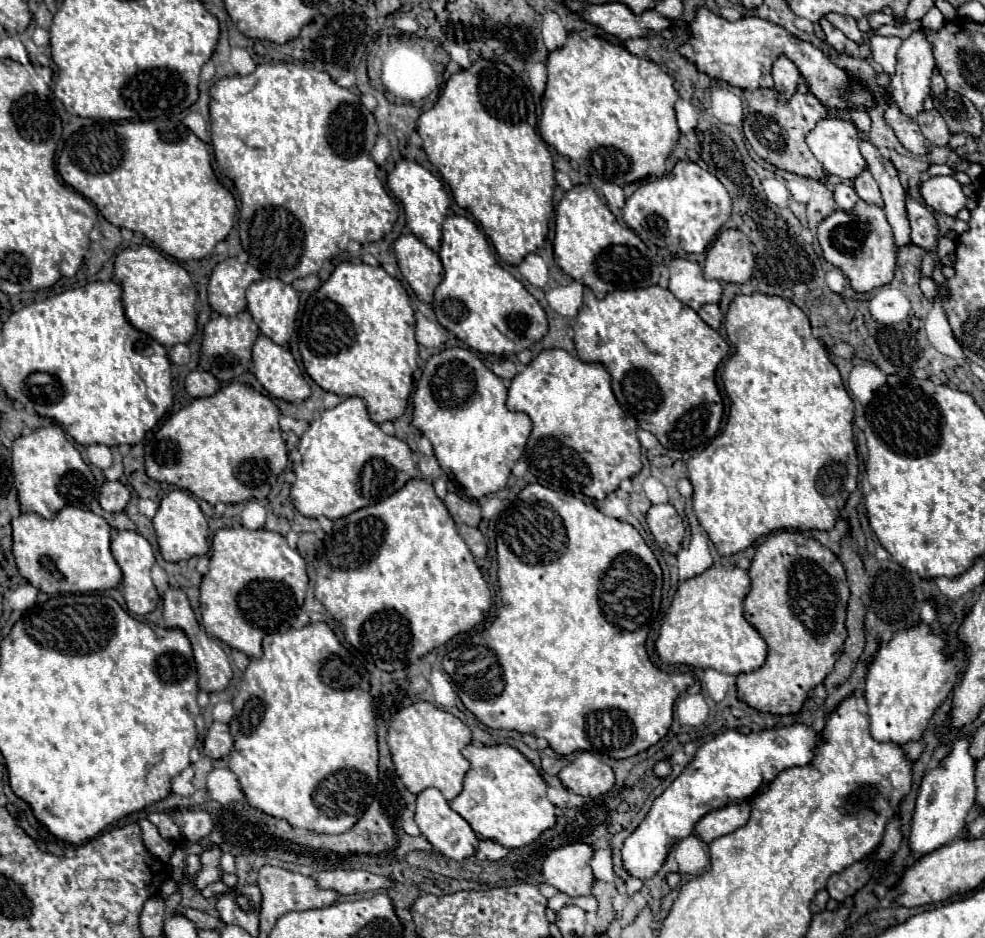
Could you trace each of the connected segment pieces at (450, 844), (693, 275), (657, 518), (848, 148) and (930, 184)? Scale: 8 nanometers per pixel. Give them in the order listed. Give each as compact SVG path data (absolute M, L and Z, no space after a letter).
M427 788L417 794L417 804L415 804L415 822L421 830L421 834L433 844L435 850L443 852L445 856L453 860L463 860L467 856L473 856L479 844L479 838L475 836L473 828L455 812L449 808L447 800L437 788Z
M673 258L667 268L669 268L669 290L689 308L699 310L705 304L719 302L721 284L717 280L705 280L699 264Z
M671 504L651 506L647 512L647 524L655 542L663 552L677 554L681 550L681 540L685 536L685 526L681 516Z
M823 118L807 134L807 146L821 162L823 170L841 180L853 180L867 168L859 152L859 140L861 134L855 124L839 118Z
M933 176L921 184L921 196L927 206L935 212L955 216L965 208L967 198L961 190L961 184L953 176Z

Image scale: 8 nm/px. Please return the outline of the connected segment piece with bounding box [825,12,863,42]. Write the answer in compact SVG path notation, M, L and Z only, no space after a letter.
M825 14L825 18L835 26L835 28L839 28L849 40L853 40L853 42L861 42L861 30L857 28L857 24L855 24L855 20L851 18L851 16L843 16L843 14Z

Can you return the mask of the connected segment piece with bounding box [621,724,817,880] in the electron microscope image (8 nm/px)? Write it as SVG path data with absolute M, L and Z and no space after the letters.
M803 724L749 734L727 730L709 740L697 750L683 774L653 802L645 820L625 840L621 850L623 868L639 880L653 878L661 870L671 846L693 834L693 828L701 816L715 808L751 798L761 784L771 782L783 770L805 766L813 758L811 750L815 742L815 730Z

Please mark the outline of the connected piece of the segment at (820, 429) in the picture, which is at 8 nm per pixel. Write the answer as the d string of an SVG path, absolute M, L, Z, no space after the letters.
M739 294L733 298L729 304L727 320L725 320L725 330L729 336L729 342L735 346L735 354L725 362L721 380L723 388L729 398L729 418L725 422L725 428L711 440L711 444L697 456L689 458L687 468L689 468L689 480L695 488L693 494L693 510L713 540L715 548L719 550L721 556L729 556L735 552L741 552L749 548L757 538L767 536L777 530L831 530L835 526L835 520L839 512L845 506L847 496L857 488L857 450L855 450L855 440L853 440L853 402L843 386L839 368L833 364L827 348L813 336L809 318L801 312L799 306L793 302L787 302L787 298L775 298L767 294Z

